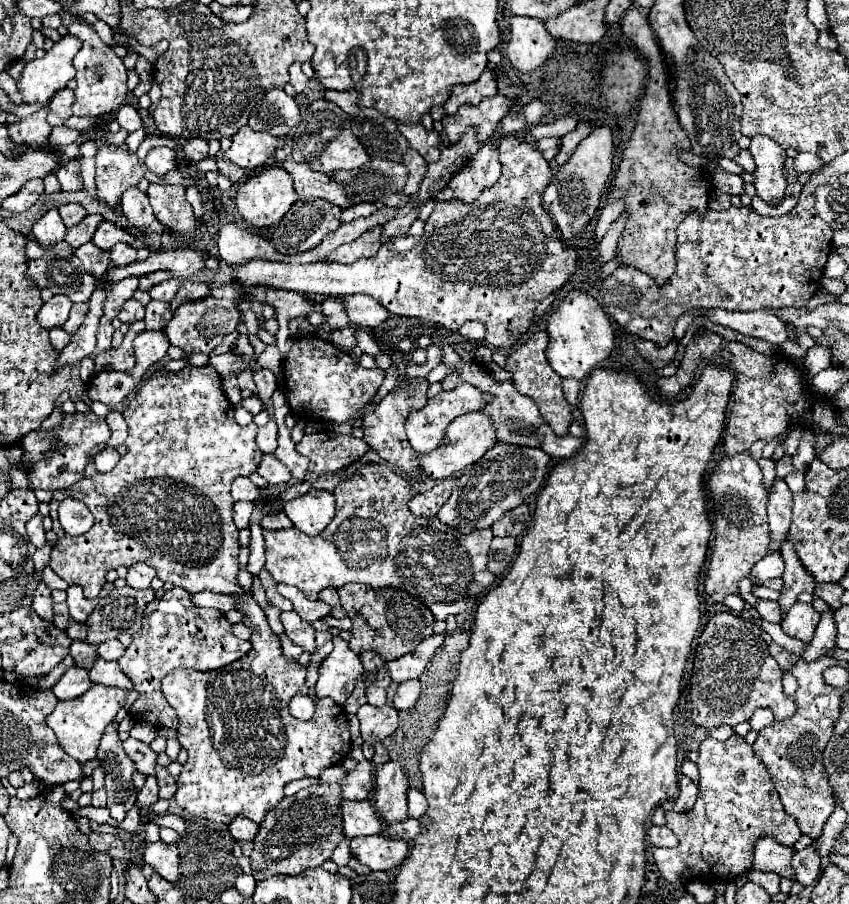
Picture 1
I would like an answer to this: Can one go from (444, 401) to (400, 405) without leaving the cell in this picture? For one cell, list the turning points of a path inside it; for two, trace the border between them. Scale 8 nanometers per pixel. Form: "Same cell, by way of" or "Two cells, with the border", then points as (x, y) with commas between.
Two cells, with the border (416, 453), (416, 450), (413, 450), (409, 442), (405, 430), (405, 422), (407, 416), (412, 411), (423, 408), (428, 400)

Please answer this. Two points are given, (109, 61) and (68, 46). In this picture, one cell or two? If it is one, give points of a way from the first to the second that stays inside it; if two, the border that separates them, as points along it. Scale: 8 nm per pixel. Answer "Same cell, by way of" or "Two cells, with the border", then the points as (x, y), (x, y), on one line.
Two cells, with the border (69, 34), (78, 38), (81, 43), (80, 50), (75, 54), (72, 61), (76, 70), (74, 78)

